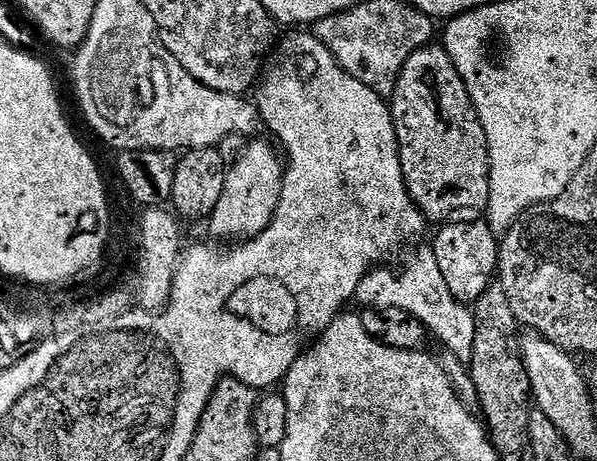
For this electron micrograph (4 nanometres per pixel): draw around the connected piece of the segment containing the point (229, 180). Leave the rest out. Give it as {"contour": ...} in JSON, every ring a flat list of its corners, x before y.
{"contour":[[255,138,253,141,255,143,250,143,246,147,246,152,243,153,242,156,238,159,238,164,231,166,229,170,226,172,226,184,224,185,224,193,220,197,220,205,216,205,216,209,213,213,208,216,208,224,210,223,210,227,215,231,216,234,219,235,220,238,226,239,222,241,249,241,257,237,257,235,261,235,264,229,268,229,270,227,270,223,274,220,274,215,278,212,278,207,282,203,282,184,284,182,284,163,278,160,278,155,274,152,274,147,270,143,265,143,264,140]]}

